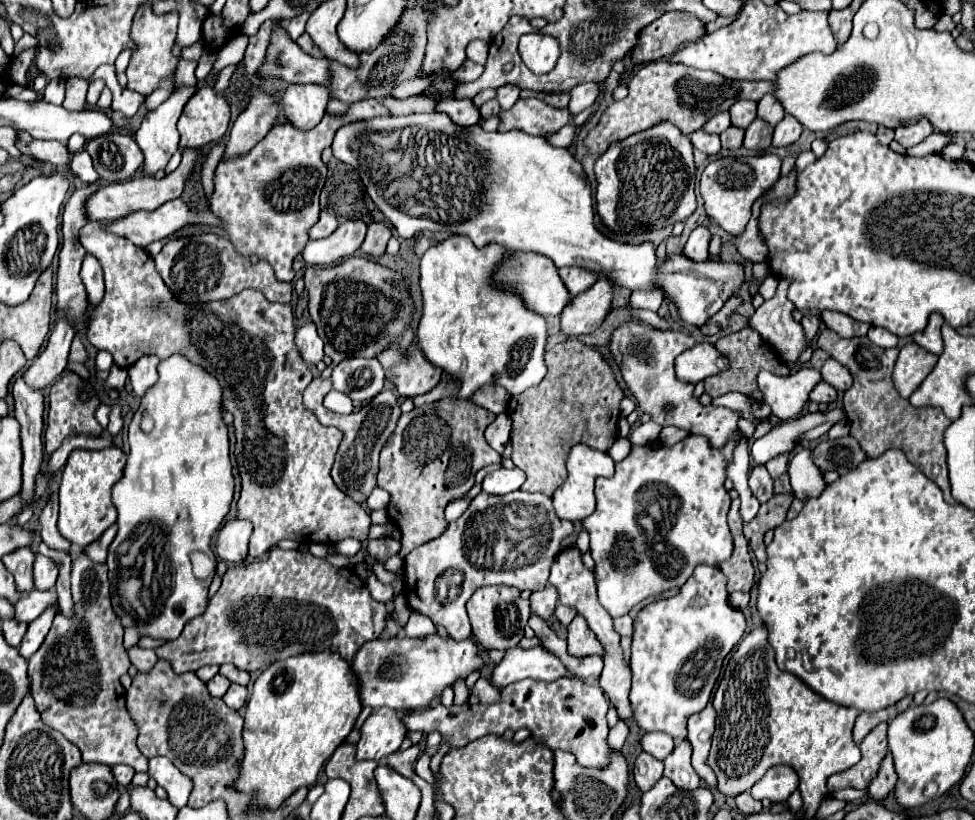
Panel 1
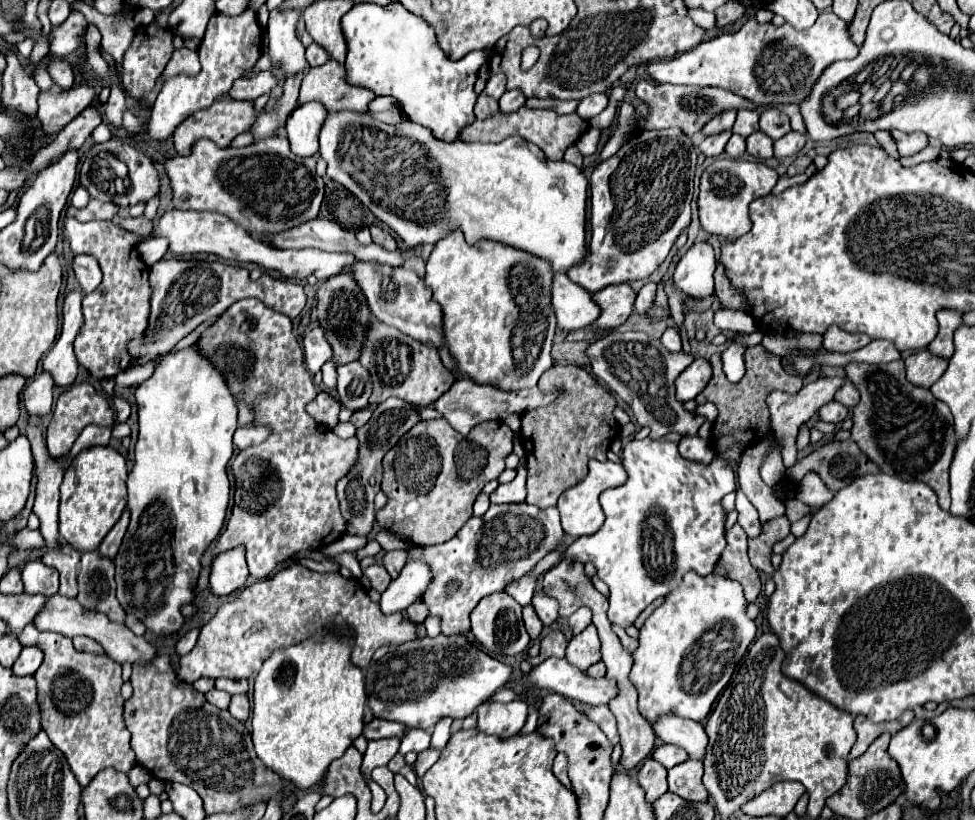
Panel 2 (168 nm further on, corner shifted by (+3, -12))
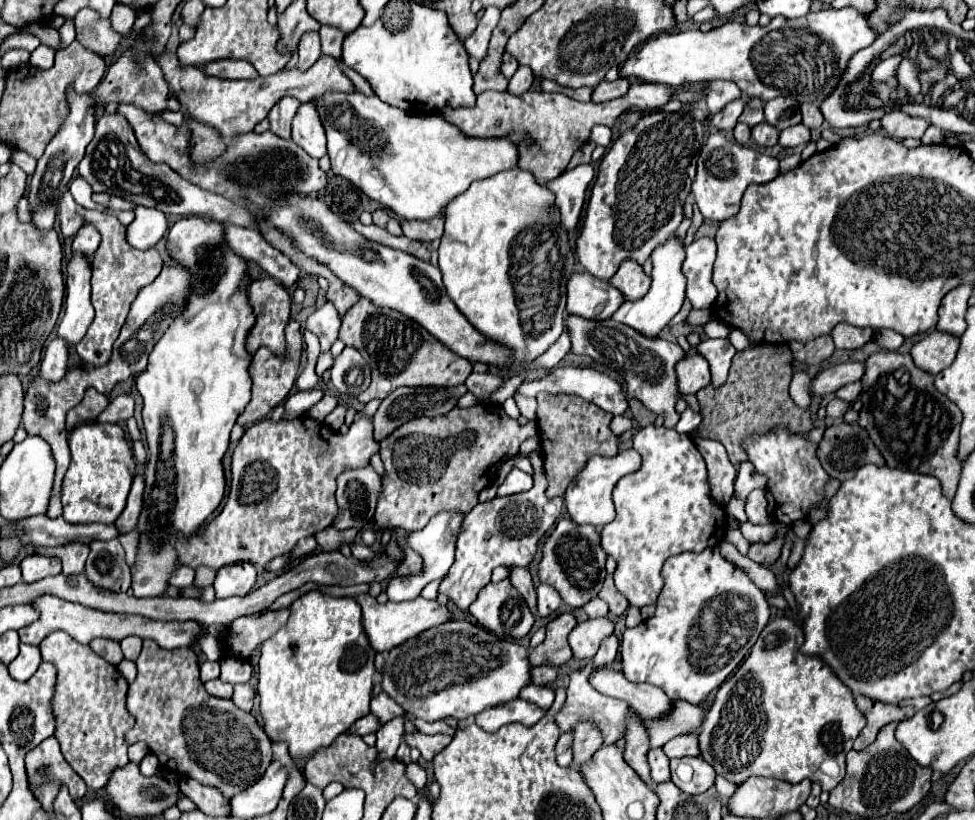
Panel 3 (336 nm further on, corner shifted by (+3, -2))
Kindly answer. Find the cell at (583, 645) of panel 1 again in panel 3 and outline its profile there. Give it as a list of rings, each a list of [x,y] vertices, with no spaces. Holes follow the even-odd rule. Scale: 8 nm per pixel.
[[[607,617],[587,619],[579,623],[569,633],[569,645],[573,649],[573,657],[591,661],[599,649],[599,643],[605,641],[605,637],[609,637],[611,633],[613,633],[613,623]]]

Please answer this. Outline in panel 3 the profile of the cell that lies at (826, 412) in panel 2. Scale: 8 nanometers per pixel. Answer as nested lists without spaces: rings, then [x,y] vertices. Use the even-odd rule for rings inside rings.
[[[837,397],[827,403],[827,415],[833,417],[833,419],[841,419],[847,409],[849,409],[849,403],[847,403],[847,401],[841,401],[841,399],[837,399]]]

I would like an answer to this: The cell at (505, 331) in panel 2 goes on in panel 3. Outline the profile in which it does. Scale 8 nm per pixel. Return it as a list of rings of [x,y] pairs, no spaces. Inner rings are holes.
[[[509,169],[489,179],[475,181],[447,205],[445,233],[439,245],[443,285],[455,307],[469,323],[493,343],[511,349],[513,361],[523,365],[537,359],[563,331],[567,279],[575,267],[573,241],[557,223],[553,193],[539,185],[531,171]]]

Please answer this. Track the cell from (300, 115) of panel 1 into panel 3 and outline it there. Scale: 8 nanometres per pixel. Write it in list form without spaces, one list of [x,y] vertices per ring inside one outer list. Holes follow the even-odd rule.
[[[313,101],[301,103],[291,127],[291,139],[303,147],[311,157],[321,159],[327,153],[325,147],[325,129],[317,115],[317,107]]]

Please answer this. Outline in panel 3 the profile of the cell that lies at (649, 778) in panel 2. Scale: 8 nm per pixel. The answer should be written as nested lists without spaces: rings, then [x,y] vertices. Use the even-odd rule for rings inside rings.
[[[651,749],[647,753],[647,761],[651,767],[651,781],[655,785],[659,785],[661,781],[669,781],[671,773],[669,773],[669,759],[663,753],[663,749]]]

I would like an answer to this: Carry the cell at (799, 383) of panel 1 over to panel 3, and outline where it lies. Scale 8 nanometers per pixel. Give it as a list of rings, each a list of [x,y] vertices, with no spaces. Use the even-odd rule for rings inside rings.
[[[841,363],[841,365],[831,365],[823,369],[811,383],[809,383],[809,393],[811,395],[831,395],[839,387],[859,381],[865,373],[863,363]]]

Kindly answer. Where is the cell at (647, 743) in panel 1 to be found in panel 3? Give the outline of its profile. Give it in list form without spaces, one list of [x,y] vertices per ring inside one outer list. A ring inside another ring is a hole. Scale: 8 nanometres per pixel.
[[[681,735],[669,739],[669,743],[663,745],[663,751],[669,759],[675,757],[697,757],[699,755],[699,745],[697,745],[697,735]]]

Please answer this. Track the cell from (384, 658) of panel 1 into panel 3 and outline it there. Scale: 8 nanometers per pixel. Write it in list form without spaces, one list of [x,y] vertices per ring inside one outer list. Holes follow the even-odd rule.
[[[447,621],[389,651],[381,689],[417,719],[429,723],[445,717],[467,719],[487,707],[517,699],[521,687],[531,681],[529,669],[525,647],[501,641],[469,621]]]

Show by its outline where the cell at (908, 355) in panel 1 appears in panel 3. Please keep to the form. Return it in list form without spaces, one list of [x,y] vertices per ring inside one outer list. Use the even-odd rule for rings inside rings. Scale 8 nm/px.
[[[935,329],[925,339],[917,341],[911,347],[911,357],[917,363],[917,367],[931,371],[931,375],[937,375],[939,371],[953,363],[957,349],[959,349],[957,337],[945,335]]]

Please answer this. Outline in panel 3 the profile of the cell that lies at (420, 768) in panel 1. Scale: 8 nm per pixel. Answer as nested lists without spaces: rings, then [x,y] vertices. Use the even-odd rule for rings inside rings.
[[[417,731],[417,733],[407,733],[403,739],[409,747],[417,747],[425,761],[431,761],[451,741],[451,735],[443,735],[443,733],[423,735]]]

